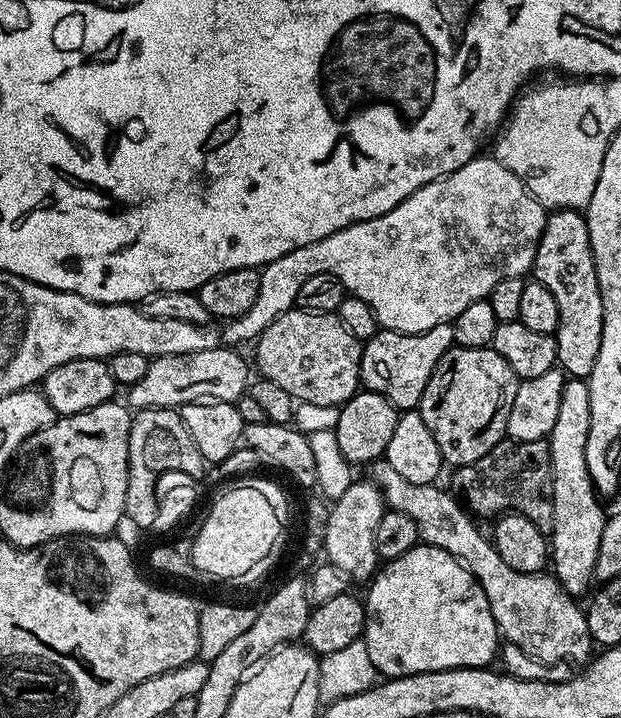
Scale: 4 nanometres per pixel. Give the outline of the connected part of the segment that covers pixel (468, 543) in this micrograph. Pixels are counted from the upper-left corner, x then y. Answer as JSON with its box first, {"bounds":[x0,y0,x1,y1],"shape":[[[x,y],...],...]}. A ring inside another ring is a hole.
{"bounds":[370,458,594,665],"shape":[[[383,458],[372,461],[370,471],[371,483],[379,488],[385,505],[393,512],[407,514],[414,526],[418,526],[423,543],[446,550],[446,554],[470,570],[472,577],[482,586],[486,602],[490,602],[490,614],[496,623],[497,633],[503,639],[505,636],[518,651],[544,664],[560,664],[569,660],[572,664],[583,665],[593,655],[594,641],[586,626],[585,609],[576,605],[579,604],[577,597],[571,596],[555,575],[510,570],[510,566],[502,562],[502,554],[498,554],[495,543],[485,533],[485,537],[480,533],[479,526],[475,524],[477,521],[451,491],[443,492],[436,484],[409,482]]]}

